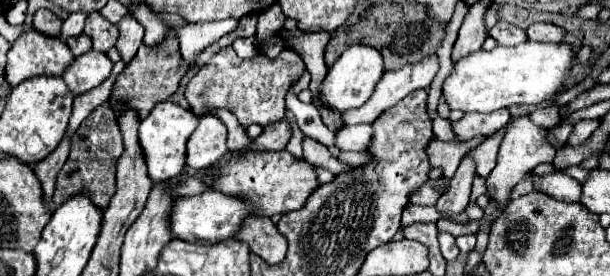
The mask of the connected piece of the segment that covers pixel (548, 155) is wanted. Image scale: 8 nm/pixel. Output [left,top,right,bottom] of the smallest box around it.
[479,116,557,232]

